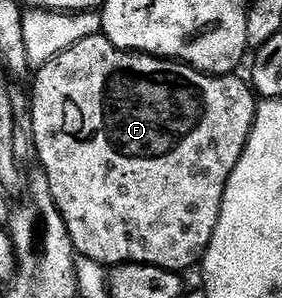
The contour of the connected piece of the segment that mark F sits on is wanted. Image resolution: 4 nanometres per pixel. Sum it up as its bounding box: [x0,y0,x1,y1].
[29,35,257,273]

